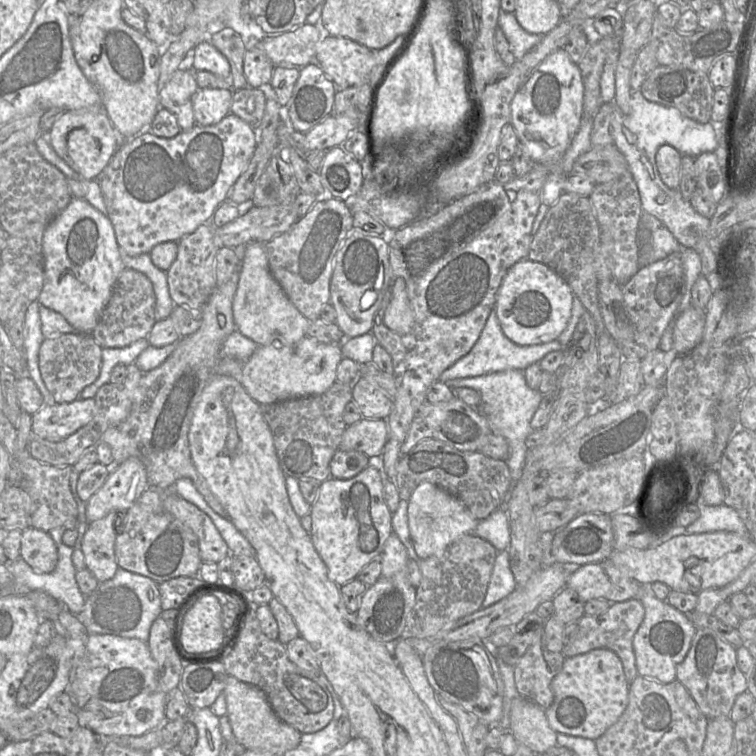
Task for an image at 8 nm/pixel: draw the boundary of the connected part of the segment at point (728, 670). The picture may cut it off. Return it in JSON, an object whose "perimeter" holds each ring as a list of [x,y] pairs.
{"perimeter":[[[697,628],[684,660],[677,666],[676,679],[689,691],[700,711],[709,719],[730,716],[736,697],[747,691],[747,678],[737,664],[736,648],[708,628]]]}

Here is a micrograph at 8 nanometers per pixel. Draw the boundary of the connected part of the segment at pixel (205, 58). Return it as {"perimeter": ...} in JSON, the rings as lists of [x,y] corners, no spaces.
{"perimeter":[[[209,40],[194,47],[185,65],[194,71],[208,71],[224,80],[230,79],[231,70],[227,59]]]}

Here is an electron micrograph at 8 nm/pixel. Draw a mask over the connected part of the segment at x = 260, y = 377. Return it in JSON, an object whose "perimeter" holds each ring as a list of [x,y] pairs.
{"perimeter":[[[308,336],[295,344],[259,346],[243,364],[240,383],[260,405],[320,395],[337,381],[337,367],[342,358],[340,344],[320,343]]]}

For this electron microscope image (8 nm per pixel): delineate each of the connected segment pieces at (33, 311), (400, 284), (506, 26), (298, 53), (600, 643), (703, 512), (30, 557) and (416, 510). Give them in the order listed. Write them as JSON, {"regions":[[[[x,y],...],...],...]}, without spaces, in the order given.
{"regions":[[[[34,301],[29,304],[24,321],[24,349],[26,354],[26,374],[34,381],[43,396],[45,405],[56,404],[54,397],[47,389],[39,370],[39,350],[44,337],[41,330],[39,314],[40,304]]],[[[397,278],[392,287],[390,303],[384,314],[384,324],[399,335],[408,334],[414,326],[415,315],[411,307],[405,281]]],[[[501,9],[498,17],[498,27],[503,31],[509,48],[516,60],[520,60],[524,55],[537,45],[543,38],[542,34],[532,34],[526,32],[518,23],[514,13],[505,12]]],[[[304,23],[288,32],[268,34],[256,48],[263,51],[274,66],[289,63],[302,68],[315,59],[316,46],[323,35],[323,30]]],[[[638,598],[611,603],[608,610],[597,616],[583,615],[577,625],[577,633],[569,645],[564,645],[564,657],[573,657],[598,648],[607,648],[620,658],[627,682],[630,684],[638,675],[633,650],[633,637],[642,623],[645,609]]],[[[699,499],[695,502],[700,515],[696,521],[686,527],[686,534],[698,534],[714,531],[728,531],[740,536],[749,536],[748,530],[738,513],[731,507],[707,505]]],[[[31,526],[22,530],[20,553],[37,572],[50,573],[57,566],[57,545],[47,531]]],[[[430,482],[420,483],[408,500],[409,533],[420,559],[441,555],[459,537],[474,534],[478,522],[458,498]]]]}

